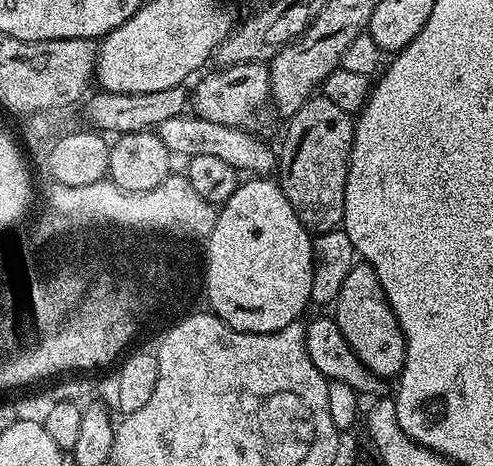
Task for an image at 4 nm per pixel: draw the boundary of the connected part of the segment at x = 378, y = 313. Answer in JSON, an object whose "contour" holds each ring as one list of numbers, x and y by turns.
{"contour":[[355,264,352,272,348,272,344,285,340,287,340,292,332,303,332,317,344,340,348,340,352,352,356,352,360,364,364,364,364,368,368,368,383,380,397,379,402,373,406,359,404,332,384,296,384,288,380,288,380,280,372,267]]}

